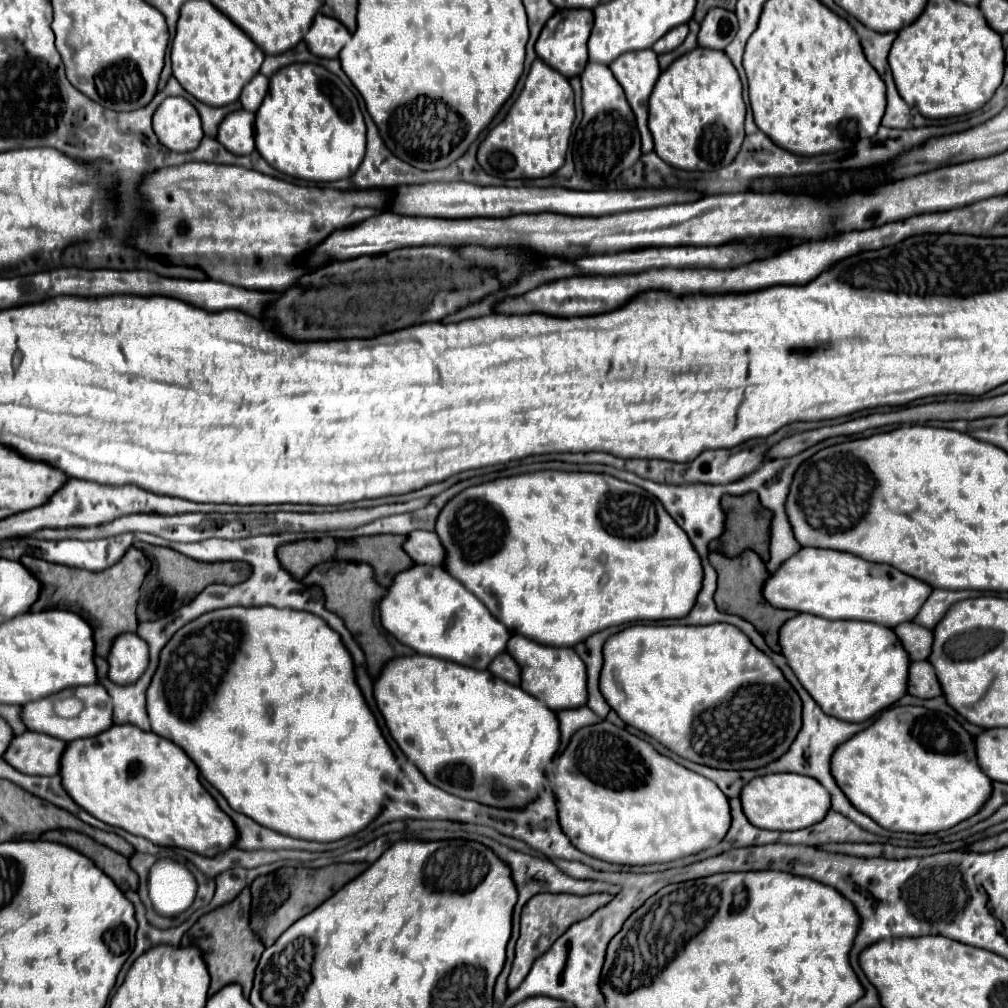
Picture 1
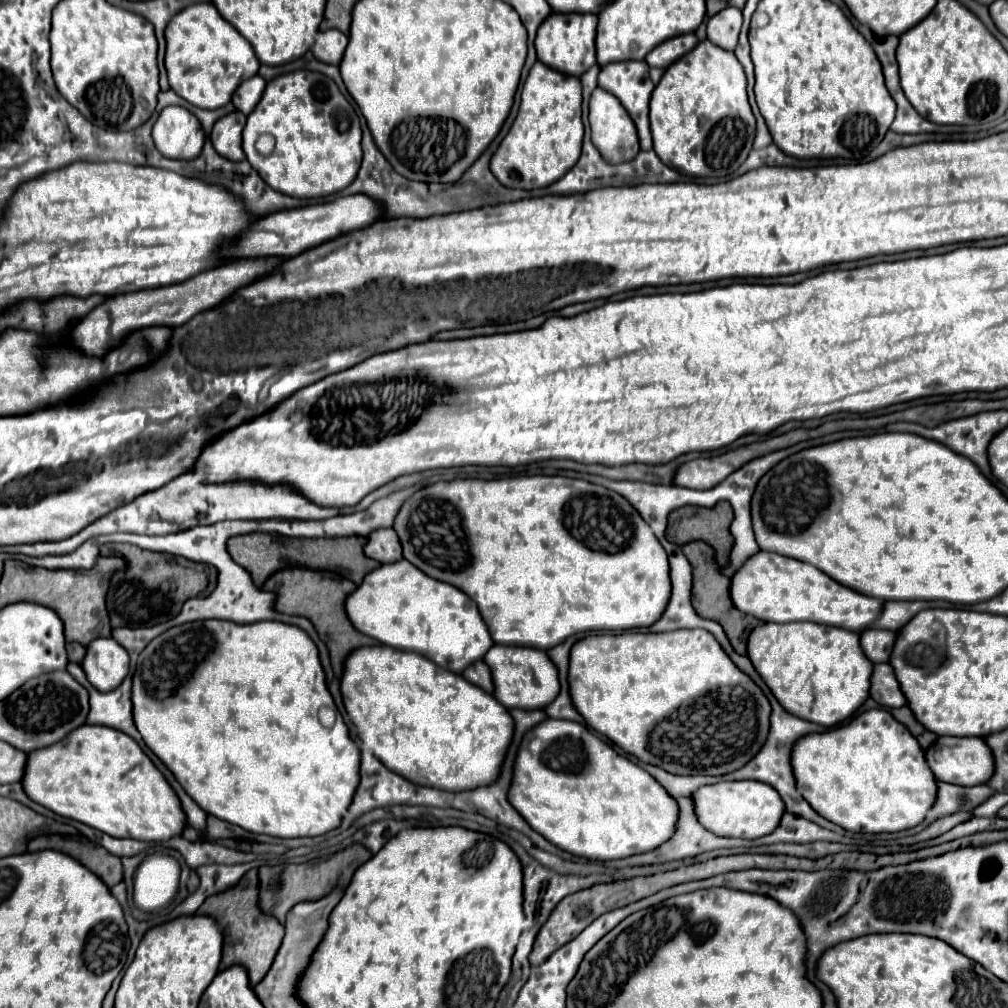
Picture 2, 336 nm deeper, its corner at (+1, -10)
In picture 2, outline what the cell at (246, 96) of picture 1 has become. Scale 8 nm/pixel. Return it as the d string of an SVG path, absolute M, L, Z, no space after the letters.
M255 74L253 78L241 82L241 86L233 94L235 108L241 110L243 114L249 114L253 110L253 106L261 100L263 90L265 90L265 80L259 74Z

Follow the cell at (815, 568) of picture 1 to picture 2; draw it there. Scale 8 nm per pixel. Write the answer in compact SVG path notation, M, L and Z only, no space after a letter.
M757 552L731 578L731 600L737 610L763 622L817 622L845 630L861 630L881 614L883 600L859 594L807 562L773 552Z

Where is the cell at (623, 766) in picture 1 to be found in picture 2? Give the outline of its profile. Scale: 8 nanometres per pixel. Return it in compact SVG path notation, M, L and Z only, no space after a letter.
M545 718L529 728L519 744L509 786L513 808L557 848L589 860L615 860L649 852L669 840L677 822L677 802L641 766L619 756L585 724Z

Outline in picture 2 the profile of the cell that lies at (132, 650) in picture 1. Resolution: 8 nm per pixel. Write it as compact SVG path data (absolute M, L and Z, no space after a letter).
M95 638L85 652L81 668L101 692L115 690L129 672L129 654L113 638Z

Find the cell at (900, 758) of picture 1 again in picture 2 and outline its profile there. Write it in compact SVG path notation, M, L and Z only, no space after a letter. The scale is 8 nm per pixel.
M865 710L851 722L829 730L801 736L793 744L791 754L797 792L829 822L853 832L899 832L917 826L925 812L933 806L937 786L929 770L923 750L911 732L885 710Z

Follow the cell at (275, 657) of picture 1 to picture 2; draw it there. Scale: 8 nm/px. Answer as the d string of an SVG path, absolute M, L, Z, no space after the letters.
M201 620L175 626L157 638L153 638L145 650L139 654L137 668L133 674L133 720L141 732L147 748L175 774L183 790L207 812L221 820L227 820L235 826L241 826L255 834L269 834L277 838L301 838L301 836L319 836L337 828L343 812L353 800L353 790L359 782L359 748L347 734L343 718L333 724L333 728L321 726L317 712L321 706L333 706L333 698L325 684L325 674L319 664L319 652L313 640L297 626L267 620L253 624L235 624L227 620Z

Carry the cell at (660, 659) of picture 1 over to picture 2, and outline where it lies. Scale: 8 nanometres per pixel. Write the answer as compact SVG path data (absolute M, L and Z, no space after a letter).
M675 630L675 632L657 632L657 634L619 634L619 636L587 636L579 640L569 654L569 694L573 700L575 710L583 716L585 724L593 728L595 732L607 736L613 744L623 748L625 752L633 754L645 764L661 766L663 770L671 774L709 774L709 776L723 776L729 774L741 766L745 766L765 744L767 732L769 732L769 716L771 716L771 706L769 700L763 696L761 688L747 676L743 674L731 660L729 656L721 650L713 634L707 630Z

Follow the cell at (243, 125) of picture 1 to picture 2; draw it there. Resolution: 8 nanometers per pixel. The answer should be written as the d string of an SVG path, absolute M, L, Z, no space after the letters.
M235 110L215 122L213 132L211 132L211 142L223 158L229 158L235 162L245 158L243 148L241 148L241 132L243 132L245 120L247 116Z

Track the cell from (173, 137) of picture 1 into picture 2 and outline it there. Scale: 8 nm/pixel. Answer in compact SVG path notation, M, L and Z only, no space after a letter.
M167 106L153 126L153 140L163 156L193 160L197 154L201 154L205 132L201 122L187 108Z

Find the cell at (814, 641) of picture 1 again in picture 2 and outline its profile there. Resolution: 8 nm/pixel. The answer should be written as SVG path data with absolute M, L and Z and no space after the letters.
M811 622L761 624L747 638L747 658L789 714L825 728L845 722L869 696L871 662L861 652L859 636L843 628Z

